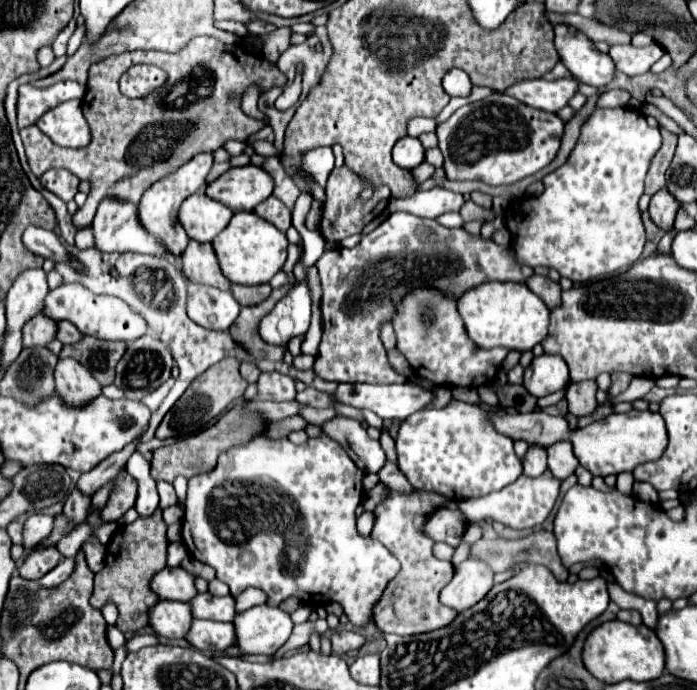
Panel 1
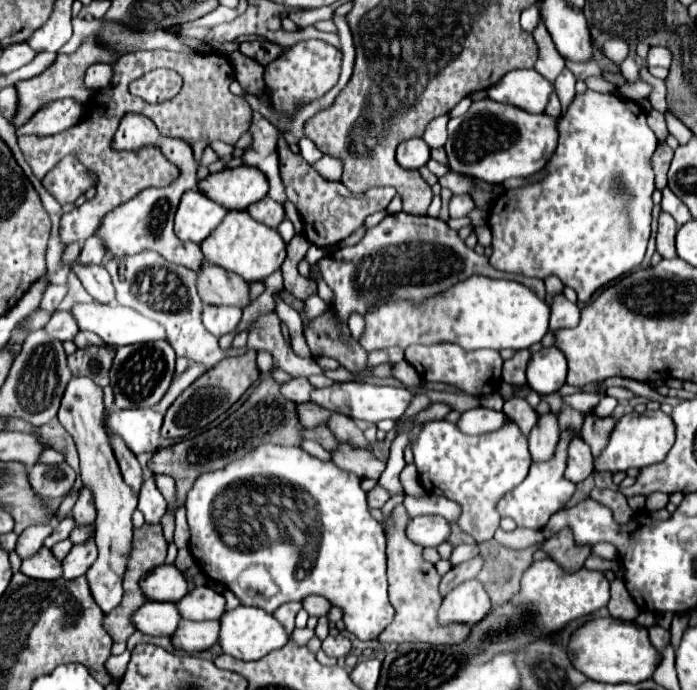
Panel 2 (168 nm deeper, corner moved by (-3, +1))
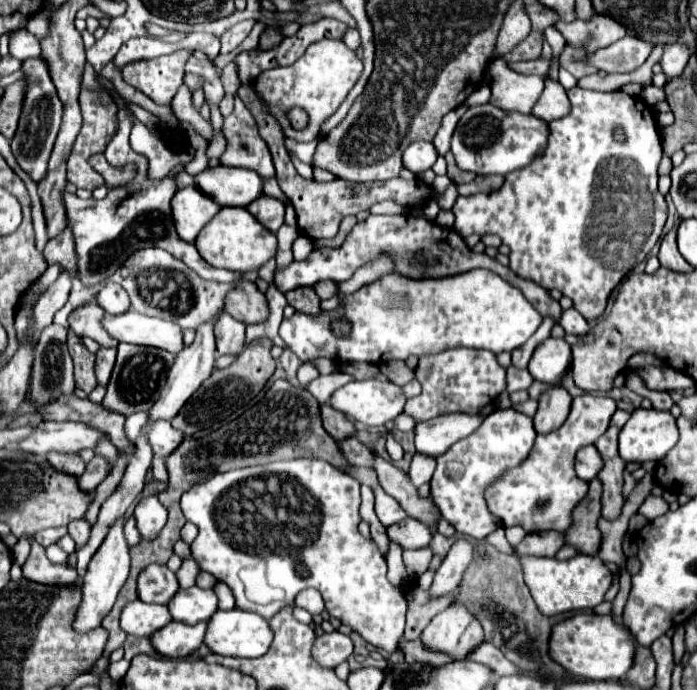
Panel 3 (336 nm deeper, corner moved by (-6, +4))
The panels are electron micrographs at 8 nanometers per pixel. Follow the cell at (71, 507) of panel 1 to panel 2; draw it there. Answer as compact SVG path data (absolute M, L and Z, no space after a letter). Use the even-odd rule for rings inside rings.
M66 517L66 519L62 519L62 521L58 523L58 527L54 529L54 533L52 533L52 535L50 535L50 537L44 541L44 545L46 545L46 547L52 547L52 545L56 545L58 541L62 541L62 539L68 539L74 527L76 527L76 523L74 523L74 519L72 519L72 517Z

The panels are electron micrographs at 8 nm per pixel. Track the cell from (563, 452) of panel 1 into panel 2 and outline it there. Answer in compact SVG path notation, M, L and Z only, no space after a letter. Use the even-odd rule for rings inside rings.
M574 437L568 445L568 467L566 467L564 477L568 477L572 483L580 483L592 471L594 471L594 465L592 465L590 447L582 439Z

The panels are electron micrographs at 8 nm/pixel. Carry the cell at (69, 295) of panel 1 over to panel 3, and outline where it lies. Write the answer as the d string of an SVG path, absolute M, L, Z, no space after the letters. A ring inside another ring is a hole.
M135 310L119 316L105 316L103 326L119 342L163 348L173 354L183 350L183 332L179 324L171 324L161 318L149 318Z

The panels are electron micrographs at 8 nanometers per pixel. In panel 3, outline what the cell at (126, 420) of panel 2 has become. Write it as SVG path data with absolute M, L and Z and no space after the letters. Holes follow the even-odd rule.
M159 420L159 422L153 422L151 426L143 428L147 430L147 440L153 448L153 454L155 458L167 458L173 450L177 450L177 446L183 442L183 432L175 430L171 426L171 422L165 422L165 420Z

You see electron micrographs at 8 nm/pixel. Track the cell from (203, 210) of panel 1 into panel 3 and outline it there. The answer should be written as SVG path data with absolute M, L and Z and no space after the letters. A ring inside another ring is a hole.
M187 186L175 192L171 200L173 224L181 240L193 242L201 228L219 212L221 208L199 188Z

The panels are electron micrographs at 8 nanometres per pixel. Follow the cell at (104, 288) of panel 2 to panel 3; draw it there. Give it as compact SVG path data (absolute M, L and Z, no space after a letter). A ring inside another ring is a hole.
M107 282L101 292L97 294L97 304L107 312L107 314L123 314L129 310L131 302L127 292L123 292L123 288L119 284Z

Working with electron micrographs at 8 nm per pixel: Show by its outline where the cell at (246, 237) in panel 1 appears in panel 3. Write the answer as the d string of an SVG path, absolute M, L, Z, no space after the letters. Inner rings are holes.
M221 208L211 218L211 222L207 222L207 228L199 232L199 236L195 238L195 246L199 254L215 268L251 272L259 270L269 258L275 256L277 238L273 232L263 228L245 208Z

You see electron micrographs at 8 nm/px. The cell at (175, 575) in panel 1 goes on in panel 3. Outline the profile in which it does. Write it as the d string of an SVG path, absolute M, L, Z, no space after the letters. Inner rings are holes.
M149 564L137 578L137 596L147 604L167 604L177 590L177 578L167 566Z

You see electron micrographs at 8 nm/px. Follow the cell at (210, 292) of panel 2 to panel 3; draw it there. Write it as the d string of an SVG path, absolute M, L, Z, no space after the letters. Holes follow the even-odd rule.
M245 280L237 282L237 288L227 294L223 310L243 324L259 324L269 318L269 304L265 294L259 292L253 282Z

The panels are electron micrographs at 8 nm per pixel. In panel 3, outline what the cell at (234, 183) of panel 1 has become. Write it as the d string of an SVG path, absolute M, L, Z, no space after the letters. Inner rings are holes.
M207 168L195 176L195 186L219 206L247 206L263 194L261 176L243 168Z

